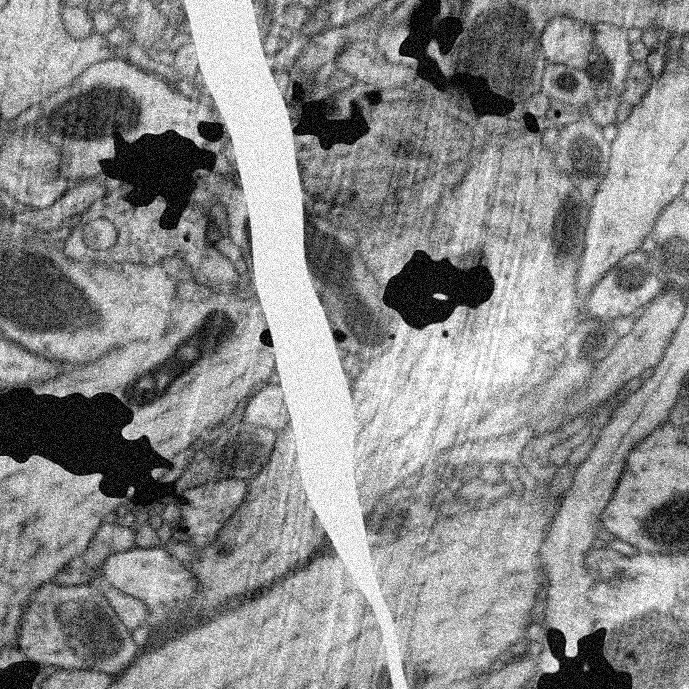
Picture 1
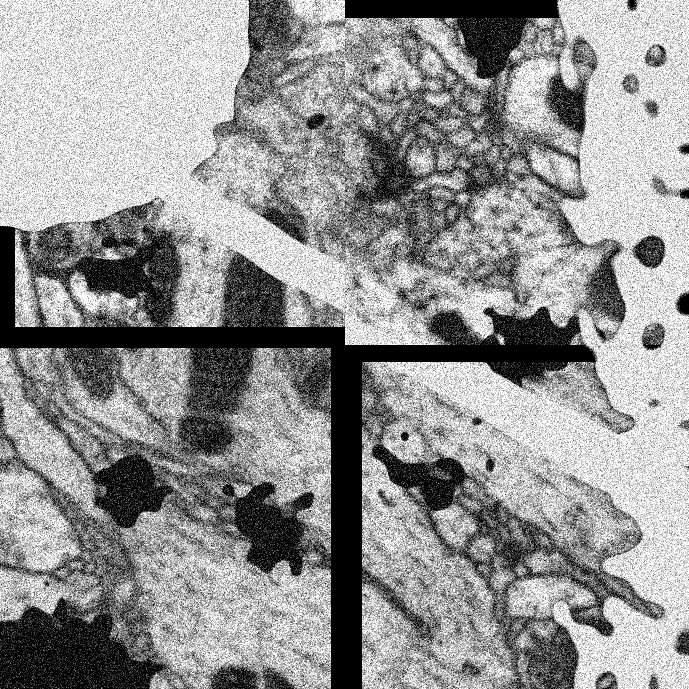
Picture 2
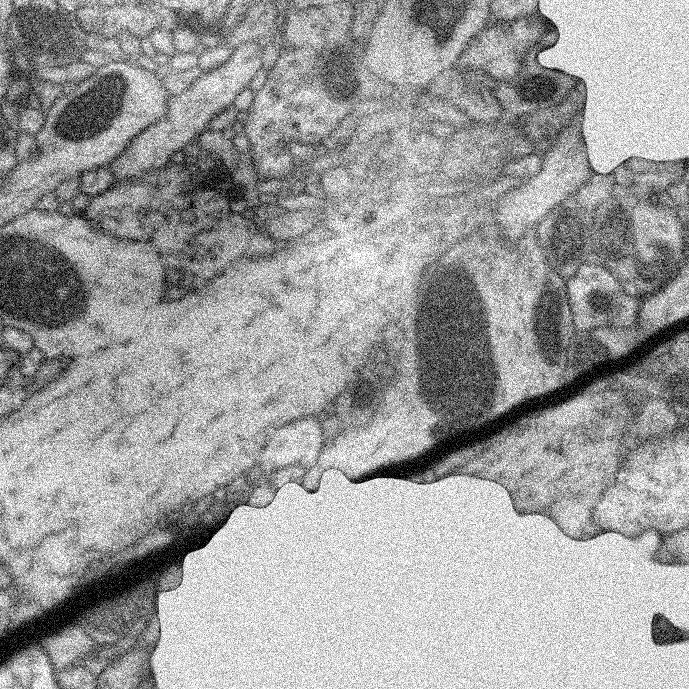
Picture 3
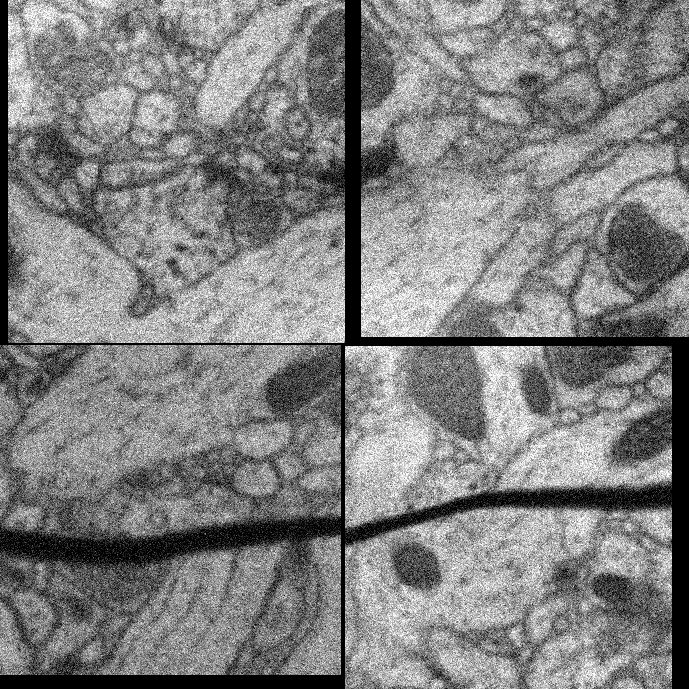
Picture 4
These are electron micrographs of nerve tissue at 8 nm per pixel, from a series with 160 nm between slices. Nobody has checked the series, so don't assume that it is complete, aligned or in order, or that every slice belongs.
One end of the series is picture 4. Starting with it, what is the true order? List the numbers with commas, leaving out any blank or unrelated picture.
4, 3, 2, 1

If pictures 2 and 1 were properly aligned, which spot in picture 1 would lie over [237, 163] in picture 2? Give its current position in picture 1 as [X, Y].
[514, 192]

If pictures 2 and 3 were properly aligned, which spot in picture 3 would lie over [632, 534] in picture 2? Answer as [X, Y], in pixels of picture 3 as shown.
[71, 515]

